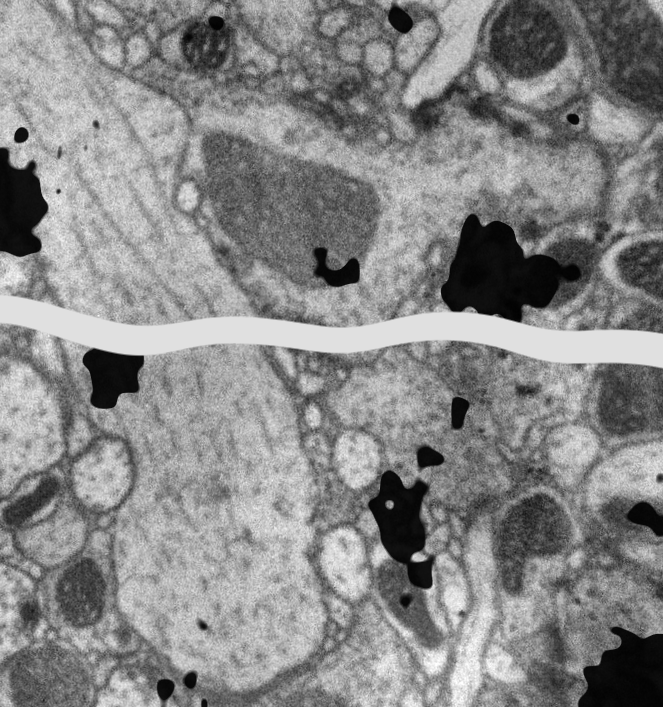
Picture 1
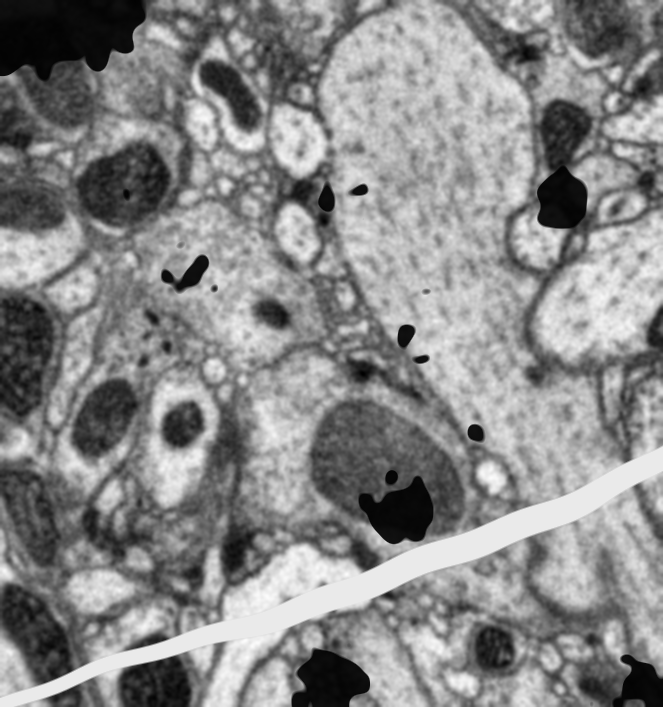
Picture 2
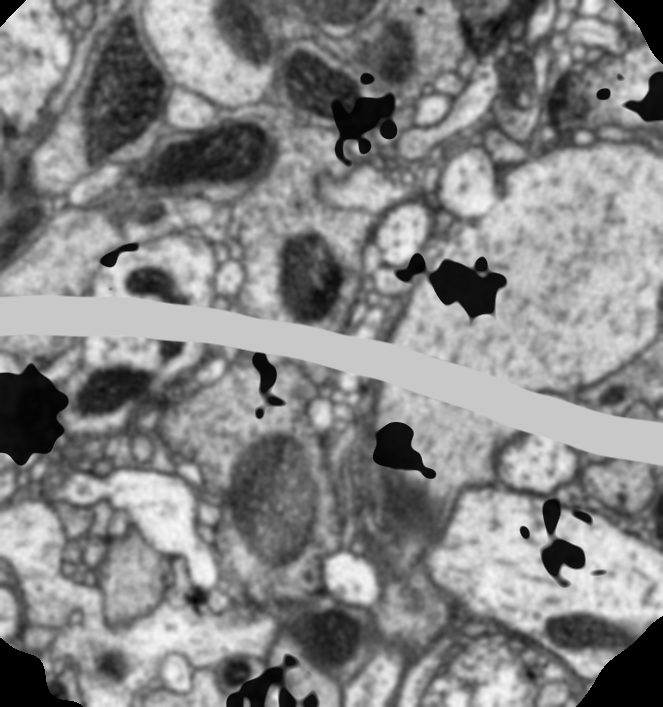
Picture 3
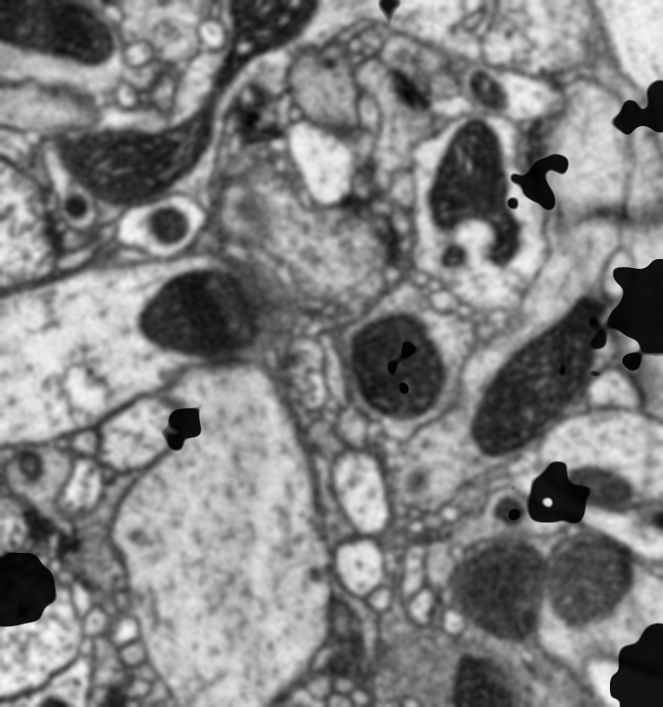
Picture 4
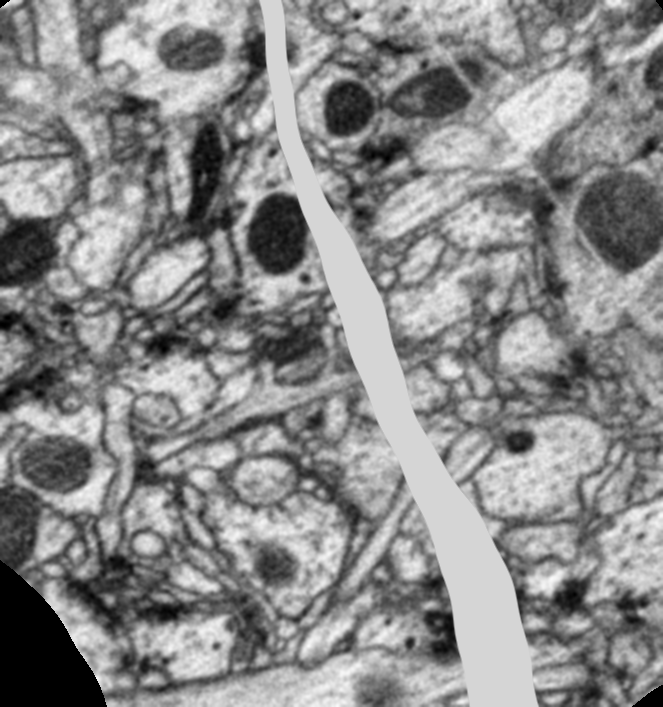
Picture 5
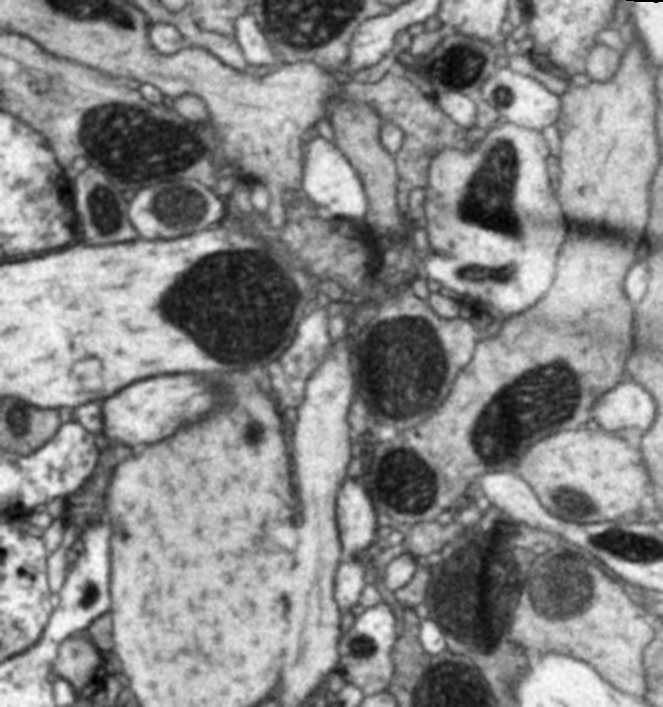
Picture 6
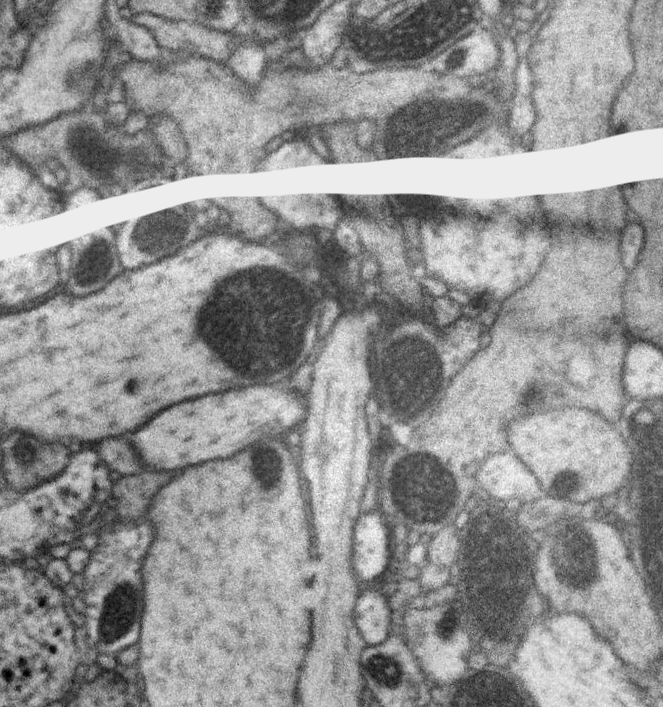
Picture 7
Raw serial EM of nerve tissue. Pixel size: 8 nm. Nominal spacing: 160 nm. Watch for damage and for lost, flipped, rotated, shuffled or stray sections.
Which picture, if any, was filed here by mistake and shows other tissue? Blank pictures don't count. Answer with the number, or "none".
5

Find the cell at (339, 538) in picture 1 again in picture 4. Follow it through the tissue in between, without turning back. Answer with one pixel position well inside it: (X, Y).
(361, 565)

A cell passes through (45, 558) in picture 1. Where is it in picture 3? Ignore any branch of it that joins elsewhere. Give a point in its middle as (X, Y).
(625, 483)

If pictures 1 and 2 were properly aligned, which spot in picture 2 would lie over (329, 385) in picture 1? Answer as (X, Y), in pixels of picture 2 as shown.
(326, 319)

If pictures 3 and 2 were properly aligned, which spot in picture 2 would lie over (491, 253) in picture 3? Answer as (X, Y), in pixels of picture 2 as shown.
(367, 168)

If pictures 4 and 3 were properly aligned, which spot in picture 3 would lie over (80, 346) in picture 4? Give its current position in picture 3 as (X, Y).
(497, 557)

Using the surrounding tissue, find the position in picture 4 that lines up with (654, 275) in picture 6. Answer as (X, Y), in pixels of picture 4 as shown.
(645, 245)

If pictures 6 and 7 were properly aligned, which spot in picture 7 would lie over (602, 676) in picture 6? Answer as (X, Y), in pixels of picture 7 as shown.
(635, 669)

